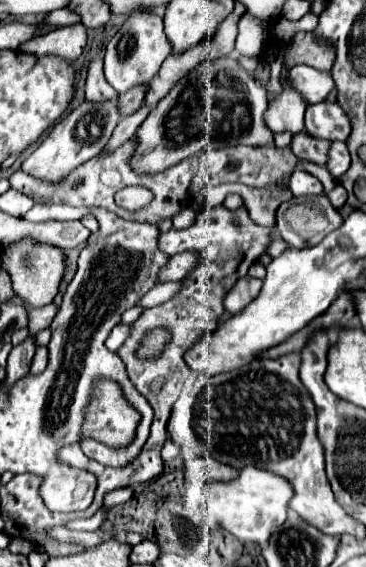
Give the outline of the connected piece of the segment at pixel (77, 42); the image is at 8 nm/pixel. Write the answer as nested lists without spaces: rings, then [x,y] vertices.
[[[77,23],[77,25],[61,27],[57,31],[41,35],[41,37],[35,37],[35,39],[19,45],[19,49],[23,53],[31,53],[35,57],[55,55],[61,59],[67,57],[67,61],[75,61],[83,53],[85,41],[87,41],[85,27],[81,23]]]

